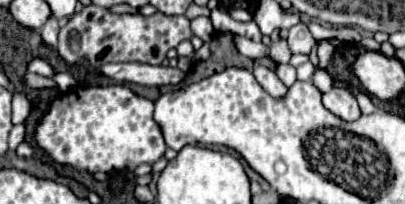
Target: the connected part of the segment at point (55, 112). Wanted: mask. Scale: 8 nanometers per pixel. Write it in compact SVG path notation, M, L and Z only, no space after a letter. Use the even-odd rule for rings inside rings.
M125 85L75 87L57 97L37 125L35 139L57 163L89 173L109 173L113 169L133 171L141 163L155 163L167 149L161 129L153 121L153 101L135 95ZM117 113L125 113L125 119L117 119Z

